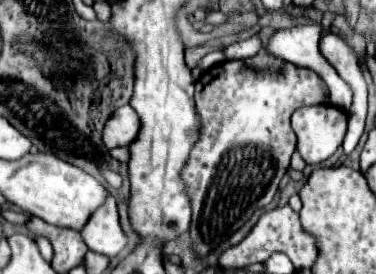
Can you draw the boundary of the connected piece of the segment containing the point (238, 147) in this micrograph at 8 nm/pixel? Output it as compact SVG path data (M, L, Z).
M262 28L258 38L262 40L262 48L256 56L246 60L226 60L210 70L202 72L196 80L196 112L202 118L200 140L192 148L192 154L182 170L182 178L188 186L190 202L192 202L192 250L200 256L206 256L214 244L226 240L228 234L238 230L246 218L254 214L254 210L268 204L290 166L290 156L296 150L296 134L290 126L290 116L294 110L310 104L324 102L324 84L322 78L300 66L292 66L272 54L266 54L266 46L274 36L274 28Z

